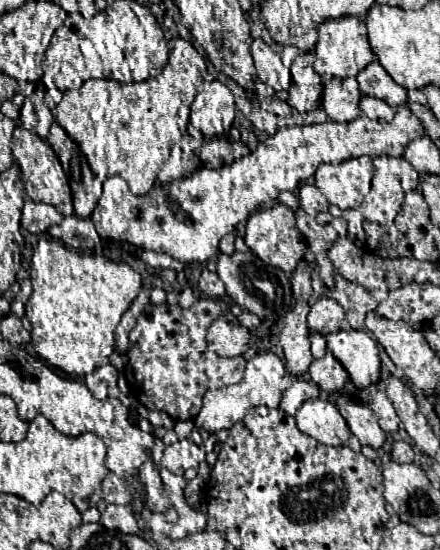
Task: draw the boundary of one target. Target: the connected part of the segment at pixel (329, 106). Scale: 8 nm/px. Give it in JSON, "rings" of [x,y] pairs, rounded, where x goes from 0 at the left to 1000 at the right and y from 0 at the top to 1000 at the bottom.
{"rings":[[[734,142],[734,196],[743,211],[761,222],[798,222],[807,218],[816,200],[816,153],[807,142]]]}

